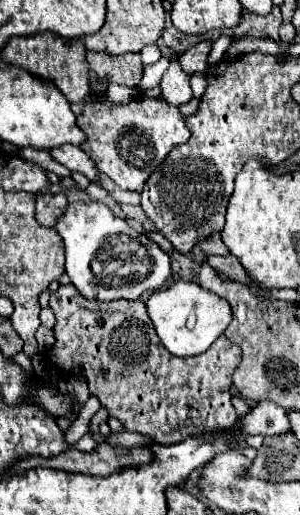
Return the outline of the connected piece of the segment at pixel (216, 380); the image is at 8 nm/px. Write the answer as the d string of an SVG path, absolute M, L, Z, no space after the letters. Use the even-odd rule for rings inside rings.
M73 284L59 286L49 300L57 324L53 328L55 344L45 352L45 362L65 374L83 376L91 396L99 398L101 406L125 426L129 432L151 436L159 444L177 444L189 436L211 432L217 428L231 428L237 414L231 404L231 376L241 362L241 348L221 336L209 350L191 358L173 358L153 328L141 300L115 300L115 302L89 302Z

